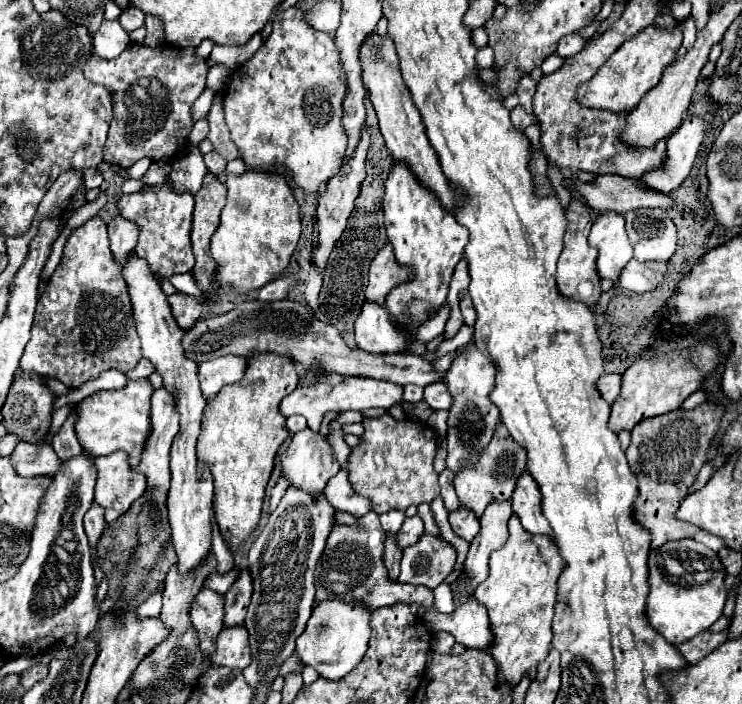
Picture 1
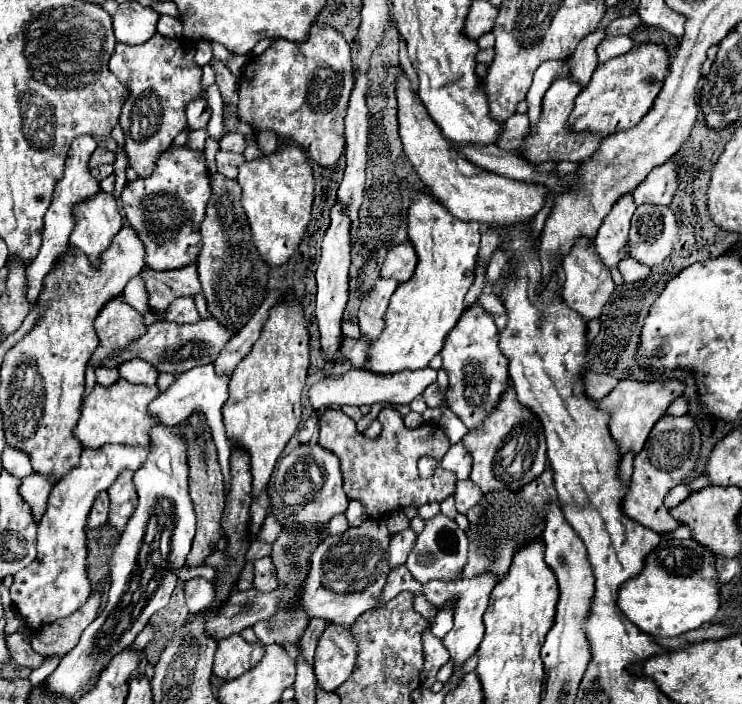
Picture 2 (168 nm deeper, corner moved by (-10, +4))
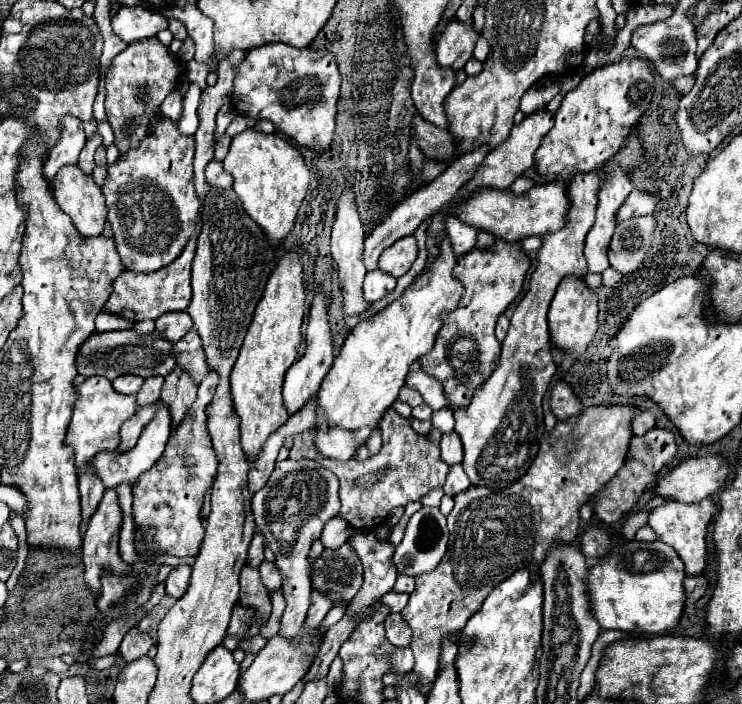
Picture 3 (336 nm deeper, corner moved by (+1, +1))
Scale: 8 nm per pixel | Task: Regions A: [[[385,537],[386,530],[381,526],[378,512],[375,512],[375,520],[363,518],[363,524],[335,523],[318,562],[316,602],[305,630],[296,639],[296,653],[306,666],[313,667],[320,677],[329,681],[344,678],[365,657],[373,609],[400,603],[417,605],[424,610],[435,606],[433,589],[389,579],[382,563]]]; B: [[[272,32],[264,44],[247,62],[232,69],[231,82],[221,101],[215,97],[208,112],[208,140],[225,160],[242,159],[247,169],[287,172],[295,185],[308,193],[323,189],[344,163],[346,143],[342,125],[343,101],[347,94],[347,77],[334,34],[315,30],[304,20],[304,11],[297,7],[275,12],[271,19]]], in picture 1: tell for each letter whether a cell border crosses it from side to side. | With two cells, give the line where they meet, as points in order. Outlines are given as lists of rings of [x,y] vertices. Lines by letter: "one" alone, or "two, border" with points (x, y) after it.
A: two, border (314, 605), (319, 601), (337, 597), (342, 600), (360, 599), (372, 609)
B: two, border (221, 101), (223, 116), (229, 130), (229, 137), (236, 146), (240, 157)

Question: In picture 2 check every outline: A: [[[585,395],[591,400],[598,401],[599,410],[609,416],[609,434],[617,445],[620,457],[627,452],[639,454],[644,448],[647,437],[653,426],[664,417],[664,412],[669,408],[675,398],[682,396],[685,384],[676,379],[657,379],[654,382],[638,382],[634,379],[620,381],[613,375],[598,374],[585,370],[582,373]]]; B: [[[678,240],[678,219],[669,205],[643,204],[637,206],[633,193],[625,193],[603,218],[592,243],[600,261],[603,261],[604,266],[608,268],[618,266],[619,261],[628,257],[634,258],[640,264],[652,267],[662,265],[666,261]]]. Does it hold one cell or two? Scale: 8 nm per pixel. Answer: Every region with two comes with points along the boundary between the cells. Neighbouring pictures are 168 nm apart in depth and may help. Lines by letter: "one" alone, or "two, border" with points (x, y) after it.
A: two, border (619, 380), (609, 393), (597, 400)
B: two, border (637, 206), (629, 221), (628, 256)

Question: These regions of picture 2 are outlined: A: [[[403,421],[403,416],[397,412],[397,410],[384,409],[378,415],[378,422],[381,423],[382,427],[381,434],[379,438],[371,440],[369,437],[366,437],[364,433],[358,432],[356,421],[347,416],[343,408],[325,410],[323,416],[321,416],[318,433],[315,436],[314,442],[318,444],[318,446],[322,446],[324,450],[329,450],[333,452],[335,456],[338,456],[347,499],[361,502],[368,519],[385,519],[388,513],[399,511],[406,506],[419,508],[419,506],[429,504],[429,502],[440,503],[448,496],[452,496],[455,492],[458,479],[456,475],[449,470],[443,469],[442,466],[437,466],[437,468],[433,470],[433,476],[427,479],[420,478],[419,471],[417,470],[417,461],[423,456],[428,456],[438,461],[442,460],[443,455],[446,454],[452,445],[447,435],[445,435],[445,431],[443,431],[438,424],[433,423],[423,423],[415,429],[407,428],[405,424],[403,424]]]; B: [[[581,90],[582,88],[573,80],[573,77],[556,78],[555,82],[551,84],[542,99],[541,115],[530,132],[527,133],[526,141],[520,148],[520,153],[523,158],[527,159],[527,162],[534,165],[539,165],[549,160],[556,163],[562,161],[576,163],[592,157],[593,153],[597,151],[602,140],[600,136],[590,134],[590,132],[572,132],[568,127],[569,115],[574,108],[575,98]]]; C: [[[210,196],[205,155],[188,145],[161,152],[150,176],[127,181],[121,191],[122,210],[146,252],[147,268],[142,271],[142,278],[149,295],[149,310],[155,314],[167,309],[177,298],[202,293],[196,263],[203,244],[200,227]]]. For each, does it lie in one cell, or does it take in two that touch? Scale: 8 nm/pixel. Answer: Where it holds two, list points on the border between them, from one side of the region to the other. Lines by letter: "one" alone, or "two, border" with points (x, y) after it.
A: one
B: one
C: two, border (195, 263), (175, 269), (156, 270), (147, 268)

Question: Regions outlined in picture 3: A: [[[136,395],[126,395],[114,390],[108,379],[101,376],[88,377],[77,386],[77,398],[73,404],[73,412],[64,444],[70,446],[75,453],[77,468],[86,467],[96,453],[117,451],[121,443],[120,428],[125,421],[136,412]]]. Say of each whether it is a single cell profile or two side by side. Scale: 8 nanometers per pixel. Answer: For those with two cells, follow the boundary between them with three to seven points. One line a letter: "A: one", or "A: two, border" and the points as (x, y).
A: one

